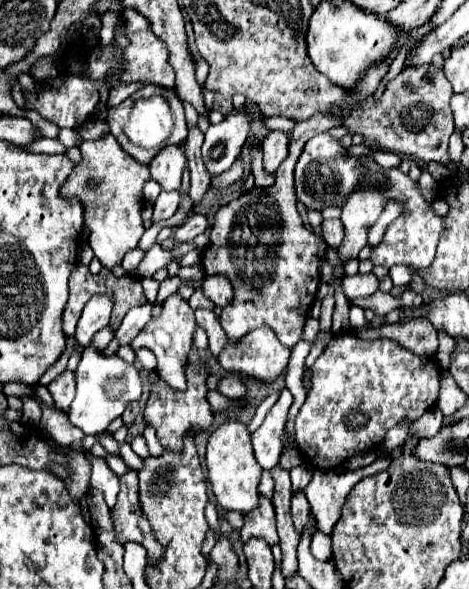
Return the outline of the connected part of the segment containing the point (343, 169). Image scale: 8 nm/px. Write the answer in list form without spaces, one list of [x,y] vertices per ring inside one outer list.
[[[328,133],[316,135],[312,137],[298,163],[296,163],[296,197],[300,203],[304,203],[306,207],[312,209],[324,209],[326,205],[342,205],[346,195],[350,195],[358,181],[360,181],[360,173],[356,171],[356,157],[346,155],[346,149],[340,145],[338,139],[332,139]]]

